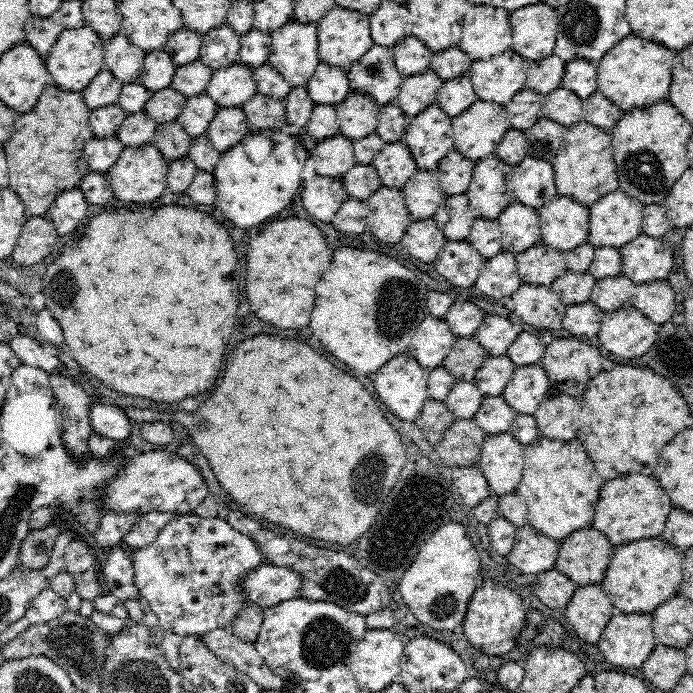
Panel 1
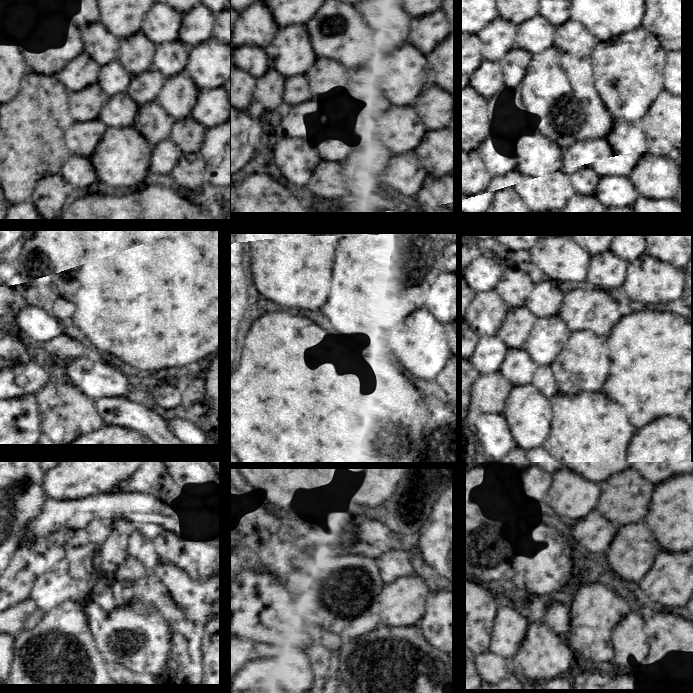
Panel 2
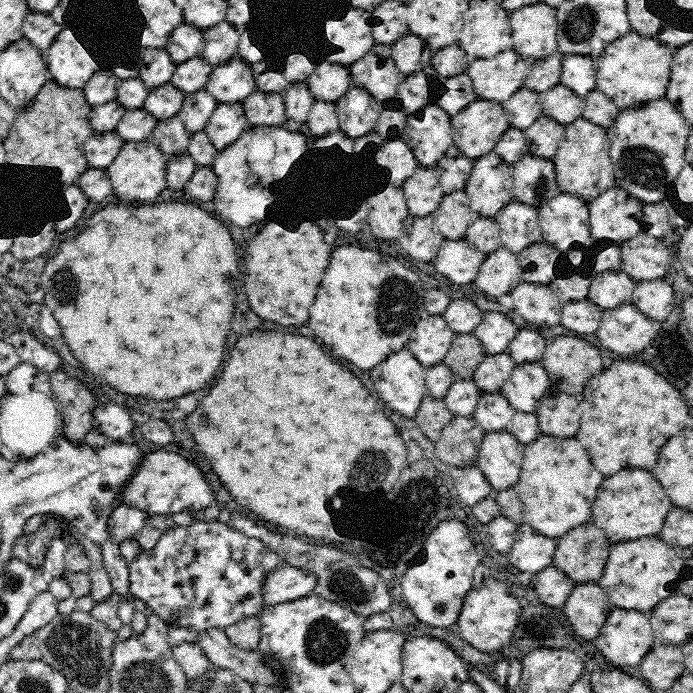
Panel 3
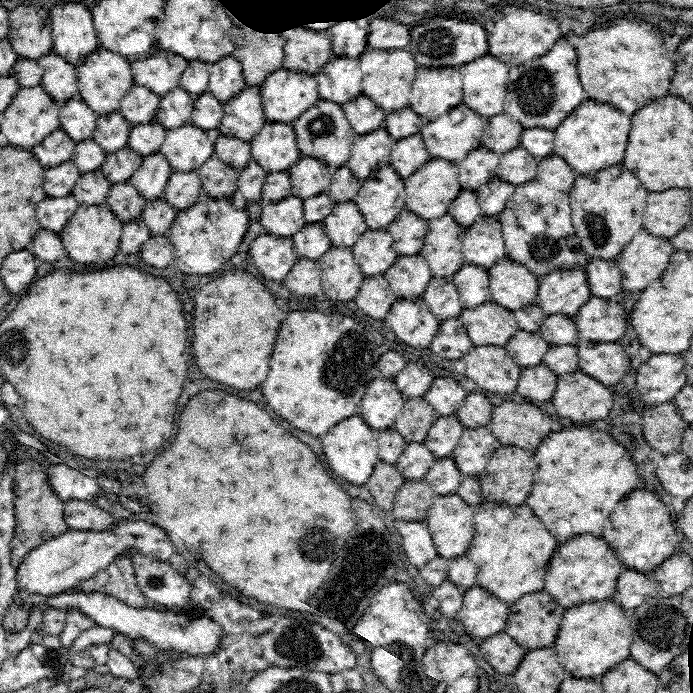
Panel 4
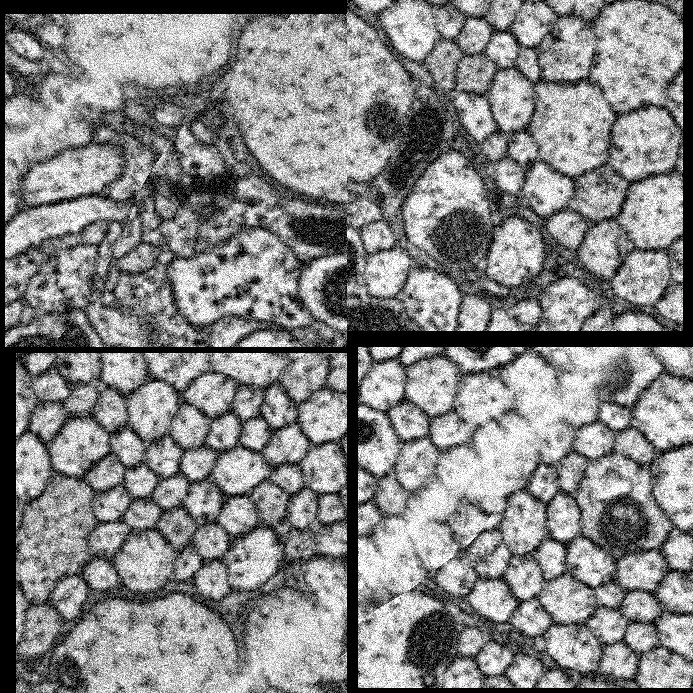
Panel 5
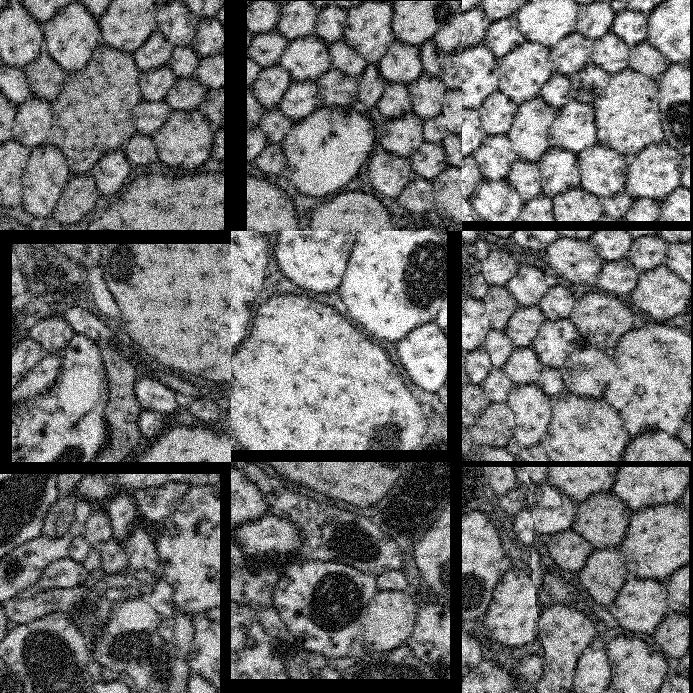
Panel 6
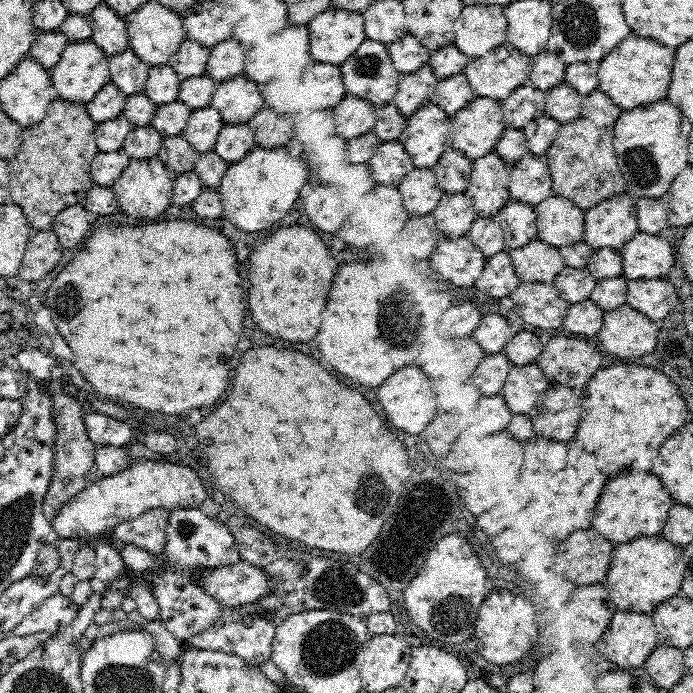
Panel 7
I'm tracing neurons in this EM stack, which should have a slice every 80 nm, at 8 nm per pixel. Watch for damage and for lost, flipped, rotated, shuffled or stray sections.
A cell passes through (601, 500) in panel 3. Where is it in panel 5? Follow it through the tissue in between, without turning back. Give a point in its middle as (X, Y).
(646, 142)

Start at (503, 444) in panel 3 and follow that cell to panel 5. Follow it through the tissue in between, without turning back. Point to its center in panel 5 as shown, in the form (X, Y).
(512, 96)

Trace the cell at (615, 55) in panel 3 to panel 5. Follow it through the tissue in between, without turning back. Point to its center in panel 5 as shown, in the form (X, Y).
(672, 412)

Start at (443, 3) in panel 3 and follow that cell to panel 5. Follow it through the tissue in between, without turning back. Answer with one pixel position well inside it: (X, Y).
(432, 384)

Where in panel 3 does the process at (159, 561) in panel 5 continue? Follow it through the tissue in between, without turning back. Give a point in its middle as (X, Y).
(140, 173)

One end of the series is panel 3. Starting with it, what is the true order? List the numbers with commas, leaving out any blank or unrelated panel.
3, 1, 6, 7, 4, 2, 5

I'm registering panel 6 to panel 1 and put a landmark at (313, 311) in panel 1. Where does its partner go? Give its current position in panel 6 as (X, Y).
(341, 271)

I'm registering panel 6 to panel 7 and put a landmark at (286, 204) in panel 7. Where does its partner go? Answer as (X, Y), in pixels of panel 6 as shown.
(350, 170)

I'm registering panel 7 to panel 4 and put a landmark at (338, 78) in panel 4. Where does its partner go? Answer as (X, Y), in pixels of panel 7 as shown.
(383, 20)

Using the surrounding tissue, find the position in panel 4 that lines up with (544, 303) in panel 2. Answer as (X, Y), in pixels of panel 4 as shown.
(474, 416)

